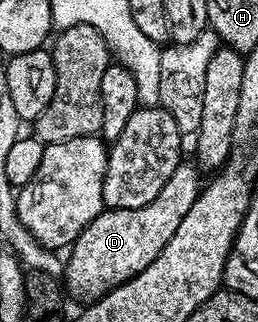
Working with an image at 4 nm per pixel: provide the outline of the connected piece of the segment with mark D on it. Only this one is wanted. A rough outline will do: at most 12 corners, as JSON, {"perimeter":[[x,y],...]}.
{"perimeter":[[181,163],[147,206],[104,208],[65,257],[82,303],[145,271],[201,192]]}

